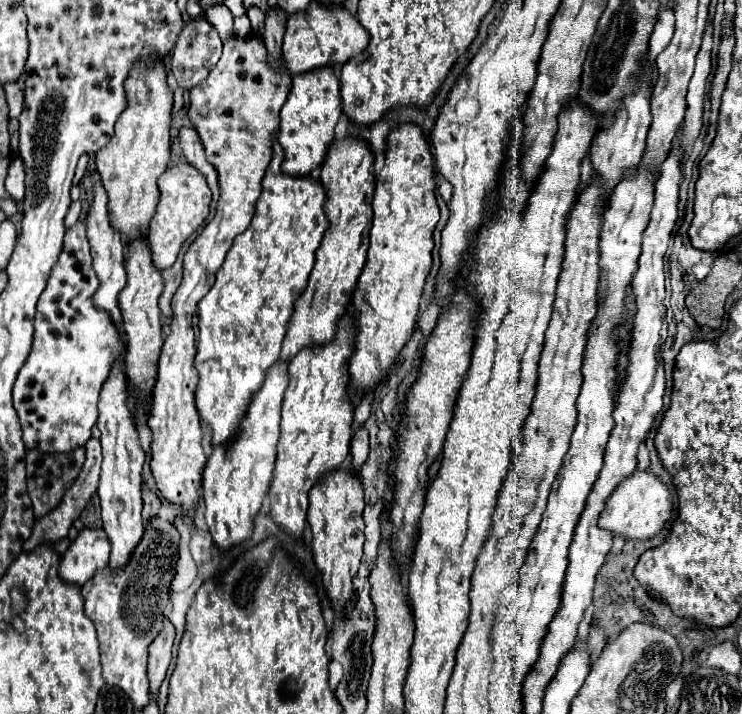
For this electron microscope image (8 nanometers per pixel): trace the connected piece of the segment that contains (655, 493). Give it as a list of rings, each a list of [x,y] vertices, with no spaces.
[[[635,469],[627,479],[623,479],[613,495],[607,499],[605,509],[599,517],[599,525],[609,529],[613,535],[621,535],[625,539],[649,539],[659,533],[665,521],[671,515],[673,497],[669,487],[651,471]]]

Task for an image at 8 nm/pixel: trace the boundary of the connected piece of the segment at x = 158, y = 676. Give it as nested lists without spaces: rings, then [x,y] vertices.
[[[163,619],[163,629],[161,633],[153,639],[149,645],[149,683],[151,683],[151,693],[155,693],[169,669],[171,663],[171,647],[175,639],[175,627],[169,619]]]

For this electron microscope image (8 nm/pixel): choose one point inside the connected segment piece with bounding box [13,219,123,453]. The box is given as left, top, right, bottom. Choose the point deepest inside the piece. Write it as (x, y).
(55, 395)

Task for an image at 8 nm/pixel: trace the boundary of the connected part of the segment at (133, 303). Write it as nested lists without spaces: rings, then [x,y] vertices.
[[[139,239],[127,247],[127,285],[119,293],[119,307],[123,313],[123,327],[127,335],[127,355],[125,355],[125,373],[129,383],[141,389],[141,395],[149,399],[149,389],[153,387],[155,373],[157,373],[157,359],[161,353],[161,311],[157,307],[159,295],[163,291],[161,273],[155,269],[149,253],[149,245]]]

